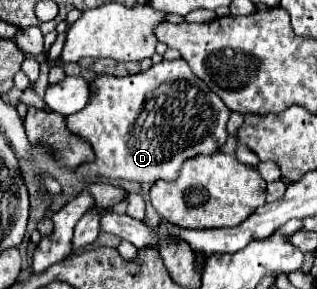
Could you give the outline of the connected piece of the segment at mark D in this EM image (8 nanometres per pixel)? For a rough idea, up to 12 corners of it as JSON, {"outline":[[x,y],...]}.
{"outline":[[180,58],[98,76],[66,118],[96,174],[178,178],[230,110]]}

